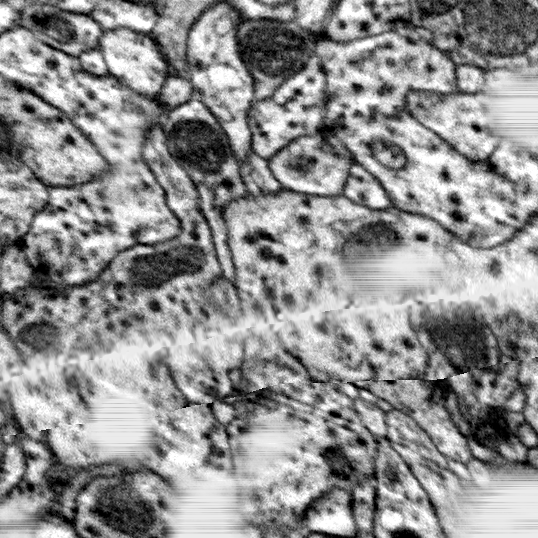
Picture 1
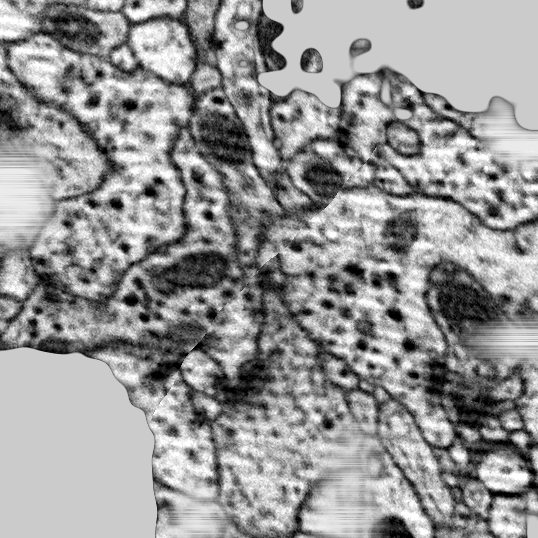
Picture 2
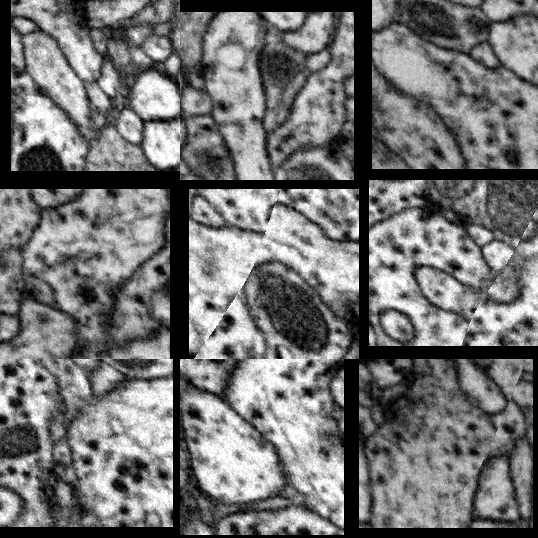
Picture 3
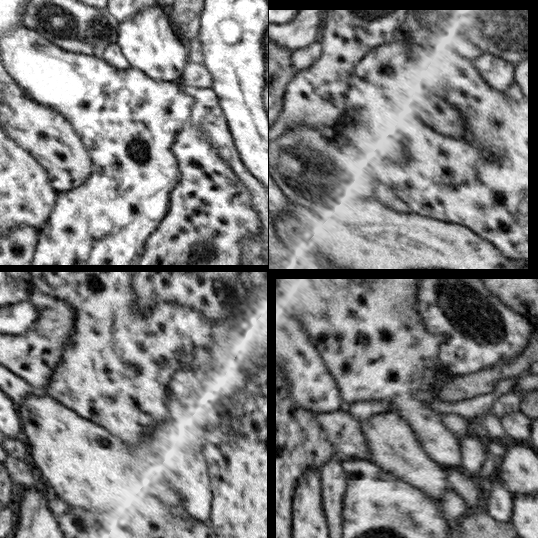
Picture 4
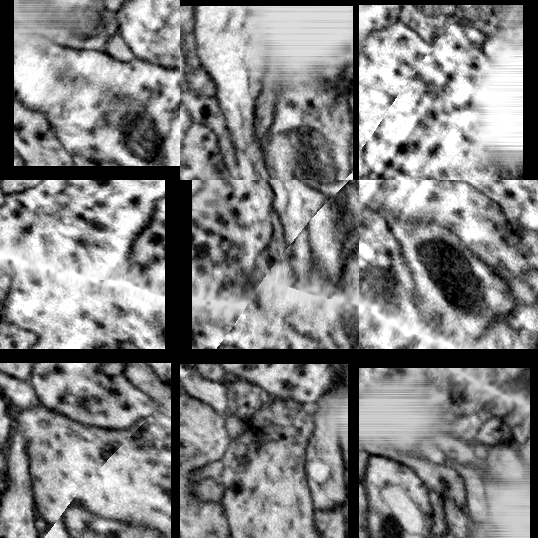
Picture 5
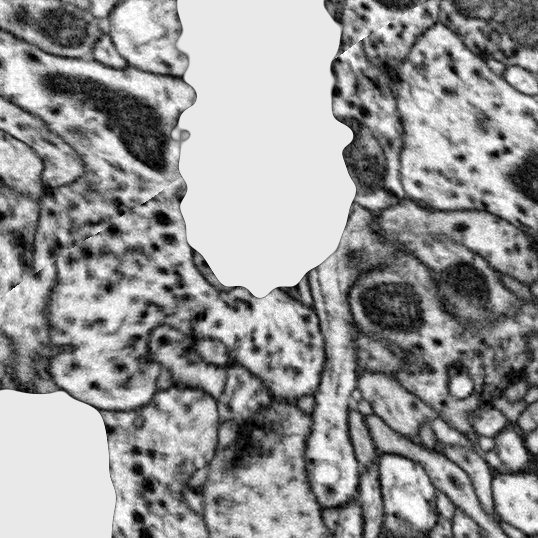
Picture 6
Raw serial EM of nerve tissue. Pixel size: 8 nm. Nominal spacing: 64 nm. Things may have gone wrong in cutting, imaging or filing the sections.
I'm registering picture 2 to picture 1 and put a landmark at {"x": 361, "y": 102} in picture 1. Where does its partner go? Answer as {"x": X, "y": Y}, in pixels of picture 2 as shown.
{"x": 367, "y": 112}

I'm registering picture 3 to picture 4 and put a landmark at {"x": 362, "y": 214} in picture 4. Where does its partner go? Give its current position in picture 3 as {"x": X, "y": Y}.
{"x": 166, "y": 393}

